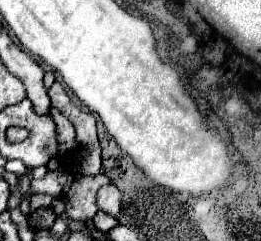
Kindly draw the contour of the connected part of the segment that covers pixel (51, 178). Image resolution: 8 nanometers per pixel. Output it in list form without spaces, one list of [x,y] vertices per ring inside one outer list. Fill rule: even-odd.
[[[50,171],[44,179],[32,179],[30,195],[36,195],[36,193],[46,193],[46,195],[52,195],[52,197],[60,197],[64,193],[64,189],[60,185],[58,173]]]

